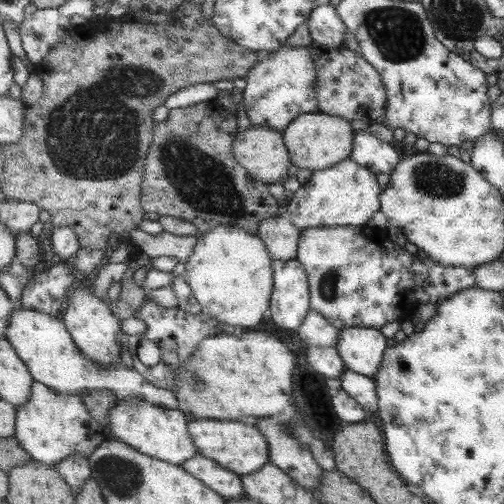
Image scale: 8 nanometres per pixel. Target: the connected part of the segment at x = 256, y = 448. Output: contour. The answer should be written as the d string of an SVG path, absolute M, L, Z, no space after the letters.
M201 419L189 423L189 432L195 441L198 452L216 460L223 468L240 475L257 472L270 462L269 443L255 423L245 421L225 421Z

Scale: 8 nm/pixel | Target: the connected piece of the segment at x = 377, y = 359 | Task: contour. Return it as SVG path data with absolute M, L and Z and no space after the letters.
M355 326L339 329L337 348L347 369L375 377L389 342L380 329Z

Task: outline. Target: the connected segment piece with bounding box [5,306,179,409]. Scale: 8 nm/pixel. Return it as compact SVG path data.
M25 306L16 307L9 320L9 328L5 336L11 341L25 364L28 364L36 382L48 385L59 394L75 396L87 390L107 389L115 392L118 400L147 400L157 406L179 408L179 399L174 391L159 388L147 380L134 366L115 363L115 365L105 367L93 361L77 347L65 322L51 314L39 312L35 308L29 310Z

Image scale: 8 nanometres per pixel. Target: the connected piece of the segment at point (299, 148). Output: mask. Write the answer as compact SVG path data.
M303 113L290 122L283 132L292 164L308 170L325 170L350 159L354 152L355 130L345 117L325 113Z

